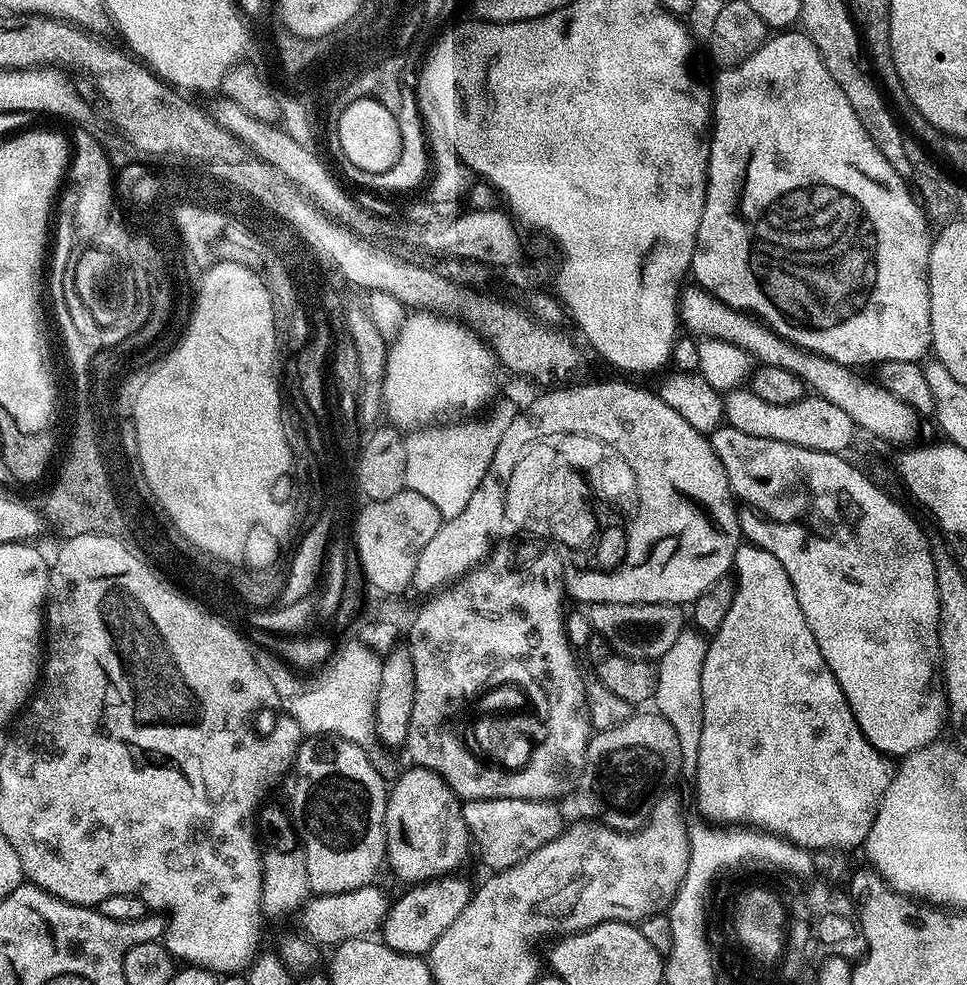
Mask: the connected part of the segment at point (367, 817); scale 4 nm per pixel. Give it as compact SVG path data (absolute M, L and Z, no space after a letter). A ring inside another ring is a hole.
M340 736L305 737L293 761L292 816L296 833L306 854L308 887L315 895L342 894L350 890L367 888L373 883L376 871L386 864L385 810L388 805L388 784L372 764L363 745L352 743Z

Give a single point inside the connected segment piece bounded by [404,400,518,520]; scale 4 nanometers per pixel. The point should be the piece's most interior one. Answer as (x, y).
(445, 467)

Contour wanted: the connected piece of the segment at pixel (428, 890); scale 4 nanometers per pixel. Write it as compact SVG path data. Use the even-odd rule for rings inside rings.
M449 874L427 882L416 882L409 892L391 901L388 916L382 925L383 943L407 956L424 956L446 934L446 930L462 910L472 901L473 885L468 885L460 874Z

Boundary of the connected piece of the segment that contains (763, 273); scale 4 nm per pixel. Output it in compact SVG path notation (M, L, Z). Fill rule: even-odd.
M780 30L775 34L769 35L763 46L758 50L754 50L754 54L750 54L750 58L746 58L746 62L742 62L733 68L722 68L715 73L716 81L713 82L712 88L710 84L710 139L708 141L708 189L706 190L706 198L704 199L704 209L702 210L702 222L698 226L698 234L696 235L696 249L692 255L692 266L690 276L699 287L707 290L714 298L721 301L728 308L735 308L737 312L743 314L751 314L757 321L763 322L777 336L783 340L788 340L791 344L804 349L809 354L817 356L825 356L828 360L833 360L839 364L847 364L849 366L857 366L856 364L872 363L873 366L879 366L886 360L897 360L898 362L917 362L923 361L929 355L932 346L932 331L930 330L930 290L928 289L928 259L930 258L930 250L934 239L933 233L928 233L929 217L926 215L923 207L918 203L917 197L914 195L913 189L906 183L905 177L900 176L890 162L886 162L886 158L882 158L882 150L878 150L878 146L874 146L874 142L870 138L870 134L866 134L866 126L862 126L862 122L858 118L858 114L854 114L854 106L850 106L850 98L846 98L846 94L842 94L842 90L838 86L838 82L834 82L834 78L830 78L830 70L826 70L824 60L820 57L820 51L814 46L814 42L805 36L800 30Z

